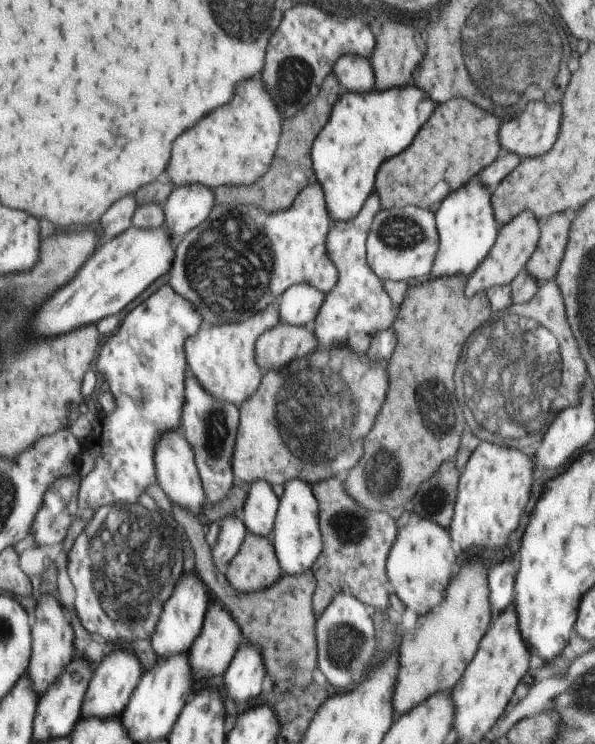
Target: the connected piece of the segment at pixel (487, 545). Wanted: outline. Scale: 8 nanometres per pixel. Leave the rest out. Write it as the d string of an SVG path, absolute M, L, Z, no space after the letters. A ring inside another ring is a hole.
M479 441L473 449L459 479L454 518L451 519L451 540L459 544L461 553L471 548L491 552L505 548L509 534L517 528L525 510L531 482L531 458L521 454L523 449Z

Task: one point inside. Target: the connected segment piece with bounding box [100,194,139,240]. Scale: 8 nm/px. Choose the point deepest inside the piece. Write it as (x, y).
(117, 220)

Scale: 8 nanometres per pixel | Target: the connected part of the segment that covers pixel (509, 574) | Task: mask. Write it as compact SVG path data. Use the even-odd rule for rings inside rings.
M513 556L507 558L513 558L513 562L509 562L503 557L503 562L491 566L491 570L487 574L492 618L499 612L503 612L505 608L509 608L514 599L513 581L517 572L517 558Z

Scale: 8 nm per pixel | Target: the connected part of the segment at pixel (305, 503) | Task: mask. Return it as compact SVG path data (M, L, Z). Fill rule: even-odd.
M290 480L284 484L279 498L278 515L274 516L274 528L269 537L274 544L274 552L282 566L282 575L298 575L310 570L315 559L321 554L321 538L317 530L317 500L305 480Z

